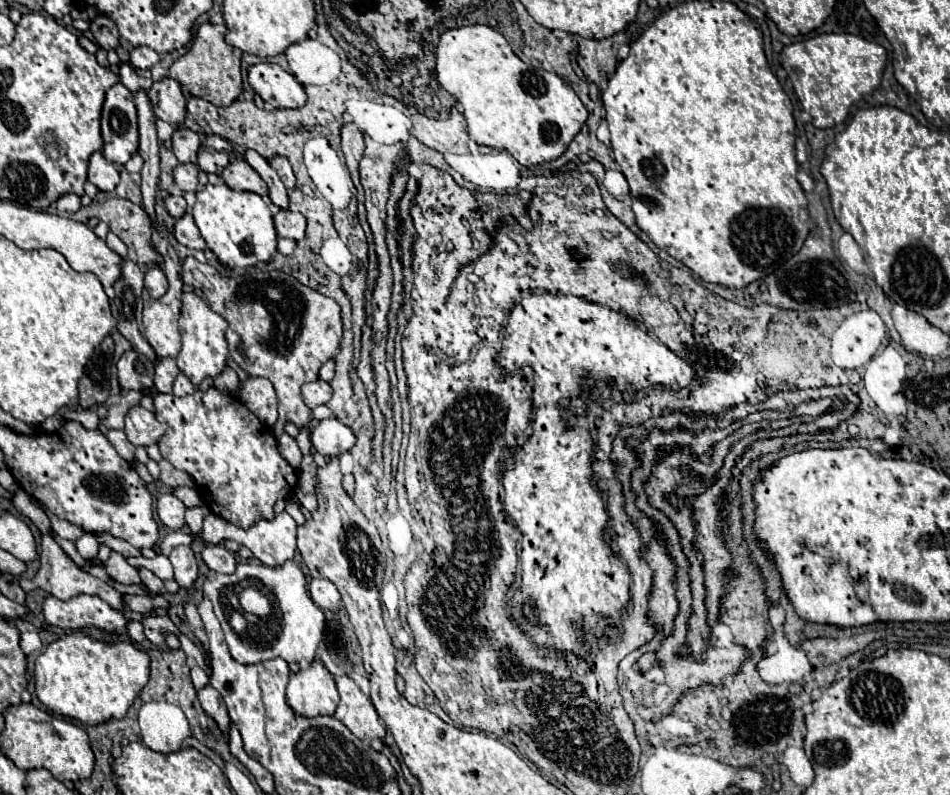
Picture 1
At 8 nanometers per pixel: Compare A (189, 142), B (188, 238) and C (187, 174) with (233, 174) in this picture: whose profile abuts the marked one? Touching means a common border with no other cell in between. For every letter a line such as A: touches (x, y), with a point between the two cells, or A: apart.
A: apart
B: apart
C: apart

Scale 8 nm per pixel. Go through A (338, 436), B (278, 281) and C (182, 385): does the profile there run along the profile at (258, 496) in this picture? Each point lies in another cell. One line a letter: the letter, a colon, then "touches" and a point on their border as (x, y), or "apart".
A: apart
B: touches (273, 434)
C: touches (185, 395)

